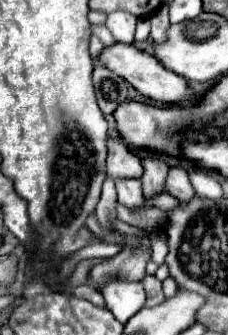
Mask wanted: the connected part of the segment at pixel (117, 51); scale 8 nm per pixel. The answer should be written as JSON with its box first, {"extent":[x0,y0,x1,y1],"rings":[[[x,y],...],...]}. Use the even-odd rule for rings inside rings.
{"extent":[96,43,192,103],"rings":[[[114,43],[110,47],[104,47],[100,51],[100,55],[96,57],[96,61],[114,71],[116,75],[120,75],[122,79],[126,79],[138,93],[142,93],[144,97],[150,97],[154,101],[162,101],[162,103],[178,103],[178,101],[184,101],[186,97],[192,95],[190,87],[186,85],[186,79],[172,73],[170,69],[166,69],[156,57],[148,55],[146,51],[138,49],[136,45],[132,43]]]}

